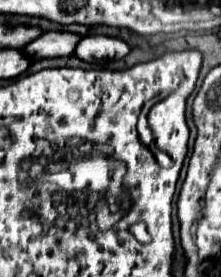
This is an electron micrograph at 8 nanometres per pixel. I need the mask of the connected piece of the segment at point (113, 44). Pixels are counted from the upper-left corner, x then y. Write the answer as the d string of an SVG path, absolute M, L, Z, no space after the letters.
M85 36L75 46L75 56L83 62L97 64L101 60L121 60L129 54L129 46L119 38L109 36Z

